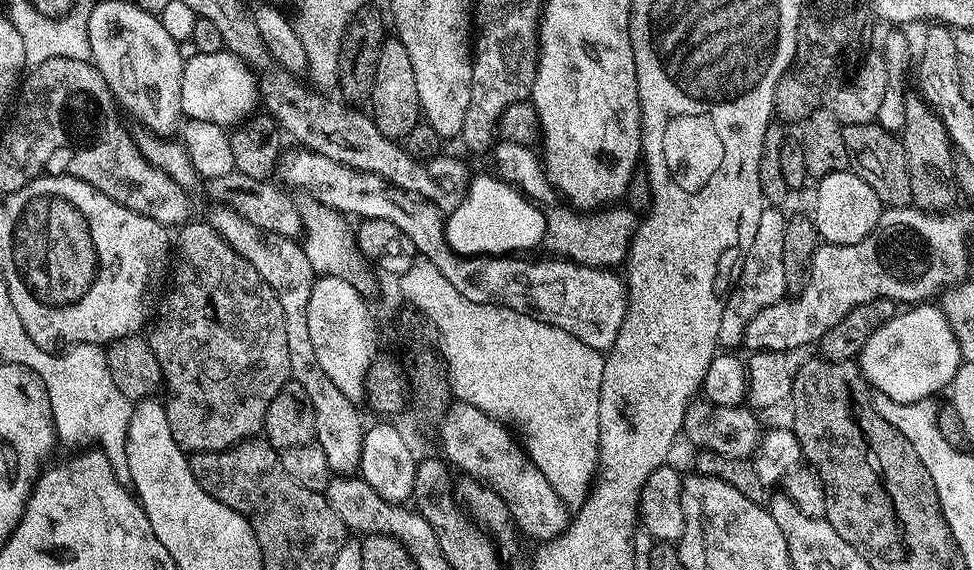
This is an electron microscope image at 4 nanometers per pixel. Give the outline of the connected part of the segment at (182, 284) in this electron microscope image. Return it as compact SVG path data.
M188 222L179 232L180 237L174 240L174 263L170 268L172 289L161 302L160 313L157 316L155 313L150 343L164 375L166 392L168 388L164 409L174 442L185 454L221 452L263 433L270 402L274 402L274 394L290 379L286 318L274 290L270 290L258 270L233 250L211 224Z

